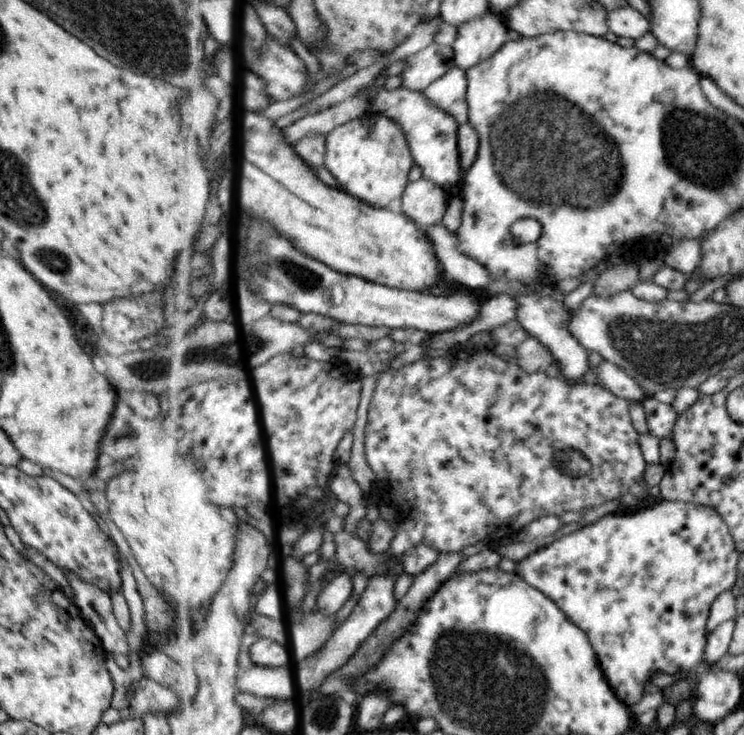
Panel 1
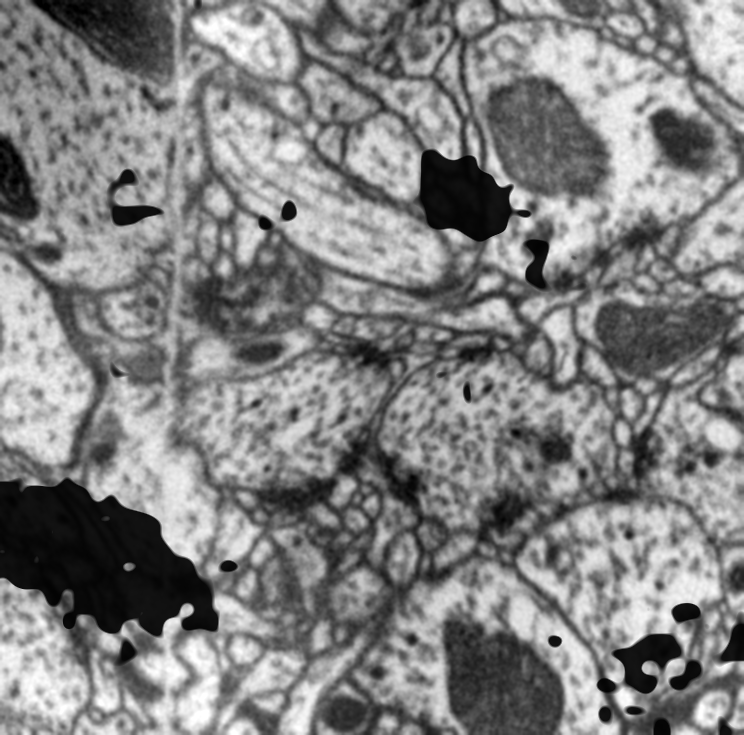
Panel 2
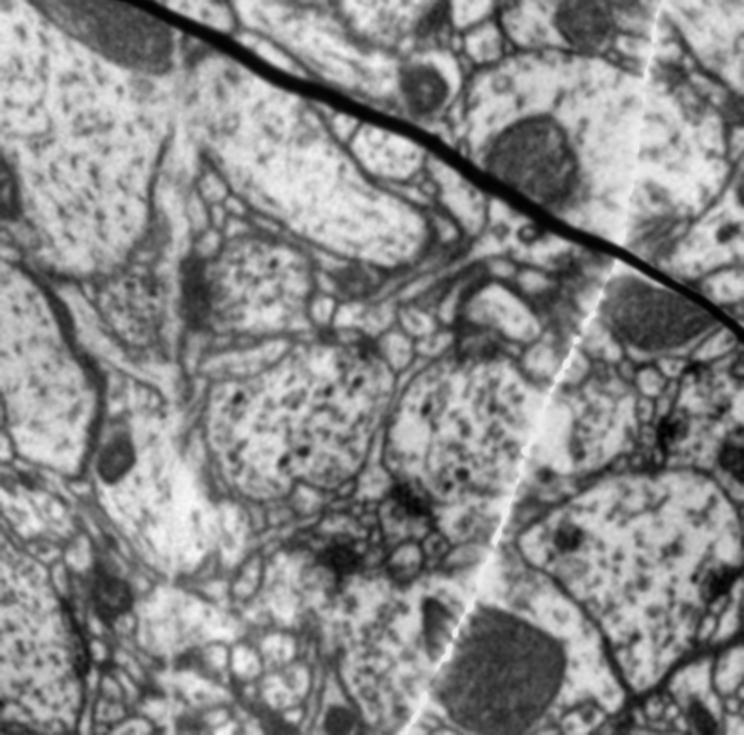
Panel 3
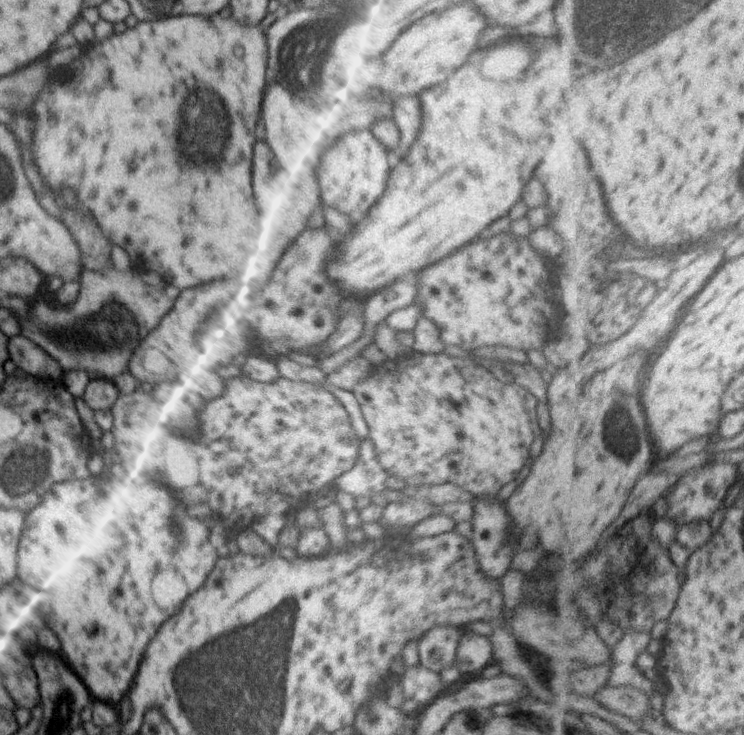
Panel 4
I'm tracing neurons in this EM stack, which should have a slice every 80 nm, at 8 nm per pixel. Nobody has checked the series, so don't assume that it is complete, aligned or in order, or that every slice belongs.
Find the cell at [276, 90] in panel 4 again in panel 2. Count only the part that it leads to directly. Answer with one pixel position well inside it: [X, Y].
[434, 115]

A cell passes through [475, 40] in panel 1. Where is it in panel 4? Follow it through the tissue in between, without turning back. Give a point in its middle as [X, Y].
[246, 6]

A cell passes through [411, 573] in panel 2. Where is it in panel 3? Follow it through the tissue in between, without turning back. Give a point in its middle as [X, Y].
[408, 560]

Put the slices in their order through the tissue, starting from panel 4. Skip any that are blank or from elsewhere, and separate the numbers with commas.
4, 3, 2, 1

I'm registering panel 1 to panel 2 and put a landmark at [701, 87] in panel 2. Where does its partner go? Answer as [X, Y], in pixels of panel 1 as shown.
[708, 85]

